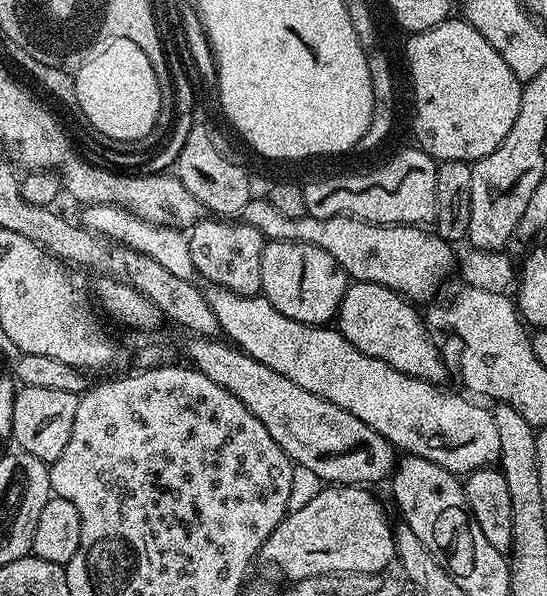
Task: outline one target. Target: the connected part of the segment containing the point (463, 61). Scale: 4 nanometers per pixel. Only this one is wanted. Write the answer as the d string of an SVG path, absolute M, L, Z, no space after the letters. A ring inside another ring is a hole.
M453 16L437 26L410 33L405 58L413 77L416 145L438 163L472 164L495 152L507 132L511 132L511 124L519 116L523 84L481 33L471 28L469 22L457 18Z

